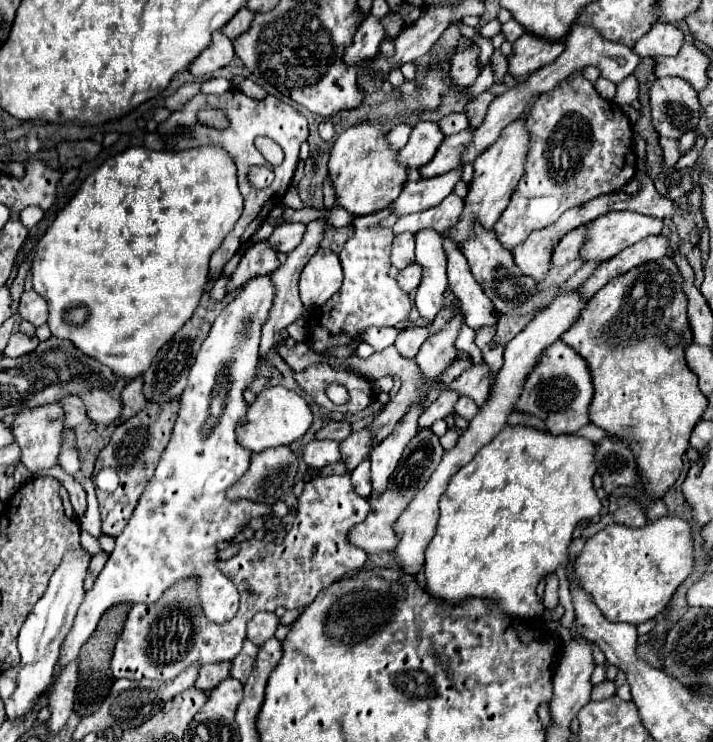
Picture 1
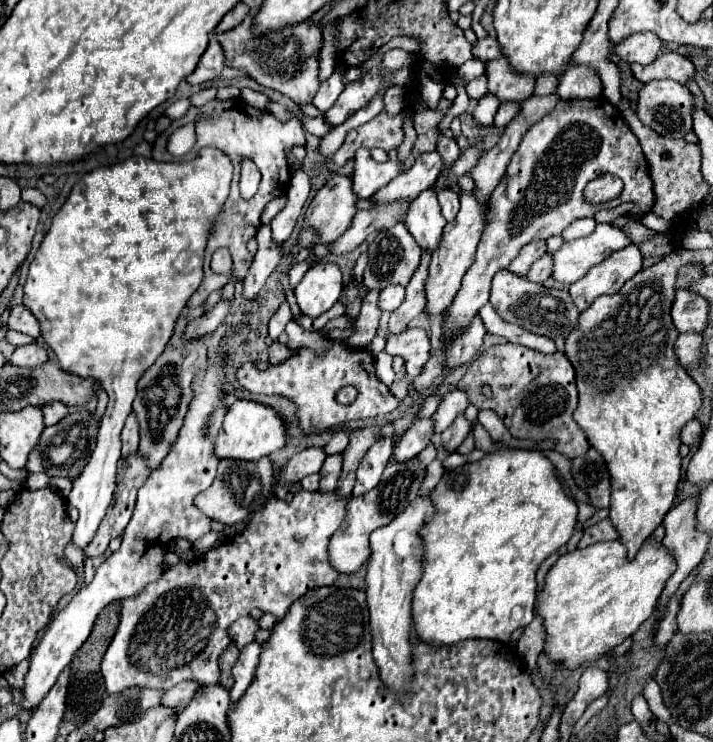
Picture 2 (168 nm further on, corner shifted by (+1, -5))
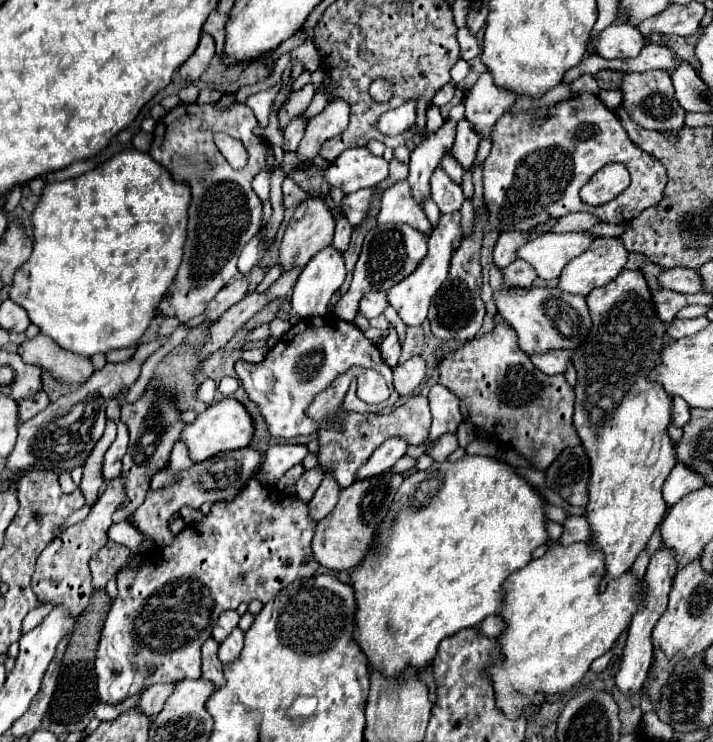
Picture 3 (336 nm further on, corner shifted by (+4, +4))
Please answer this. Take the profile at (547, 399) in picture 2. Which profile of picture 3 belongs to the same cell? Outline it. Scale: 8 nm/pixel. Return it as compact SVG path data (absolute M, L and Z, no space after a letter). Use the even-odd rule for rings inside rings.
M496 325L494 331L482 335L480 339L472 339L454 351L446 351L446 353L438 351L438 353L442 355L440 383L460 399L462 417L470 421L474 427L484 427L488 435L498 437L502 443L512 445L518 453L532 459L536 463L536 469L544 471L560 455L562 449L580 443L580 437L572 425L574 393L566 377L562 373L554 377L546 377L542 371L538 371L530 363L528 355L522 353L522 349L518 349L518 337L506 325Z

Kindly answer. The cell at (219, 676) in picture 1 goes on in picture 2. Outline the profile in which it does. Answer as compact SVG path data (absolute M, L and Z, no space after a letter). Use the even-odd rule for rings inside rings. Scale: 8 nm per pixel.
M181 682L177 686L173 686L171 690L167 690L161 698L161 706L173 708L173 710L181 710L189 704L189 698L193 698L193 690L197 690L197 682Z

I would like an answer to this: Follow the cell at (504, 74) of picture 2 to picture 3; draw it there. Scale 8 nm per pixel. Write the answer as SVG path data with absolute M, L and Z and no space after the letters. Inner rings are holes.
M486 71L478 77L478 81L466 93L466 99L464 99L466 119L474 125L474 129L480 135L488 135L494 123L498 121L498 117L504 111L508 111L518 97L520 97L518 93L514 95L512 91L498 89L498 85L494 85L494 79Z

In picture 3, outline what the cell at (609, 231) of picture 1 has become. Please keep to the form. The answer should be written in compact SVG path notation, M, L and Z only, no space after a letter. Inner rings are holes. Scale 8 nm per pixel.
M568 231L568 233L544 233L522 245L518 257L526 259L542 279L558 279L570 259L578 257L596 237L590 231Z

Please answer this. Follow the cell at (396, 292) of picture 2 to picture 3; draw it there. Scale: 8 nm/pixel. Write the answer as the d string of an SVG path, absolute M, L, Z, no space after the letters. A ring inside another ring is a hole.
M374 291L374 293L366 293L366 297L362 297L360 301L360 311L372 319L372 317L378 317L380 313L384 313L388 301L388 291Z

